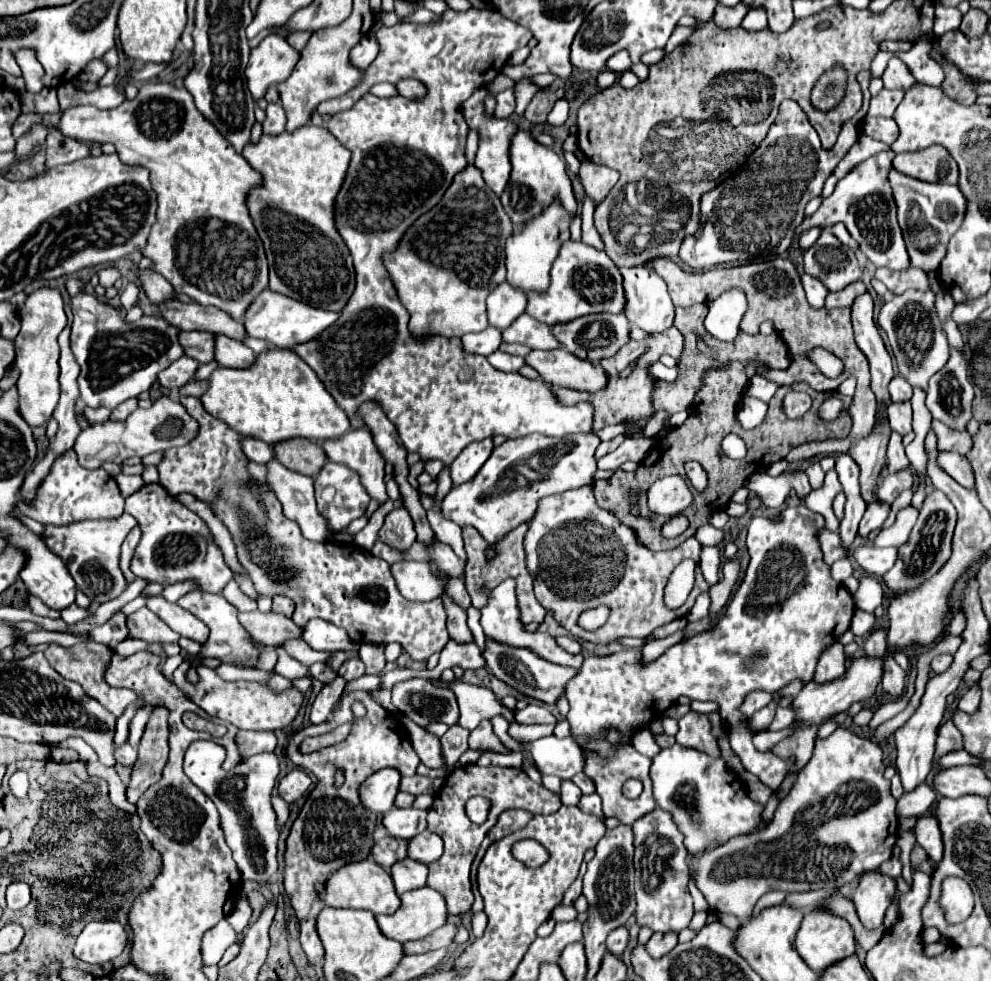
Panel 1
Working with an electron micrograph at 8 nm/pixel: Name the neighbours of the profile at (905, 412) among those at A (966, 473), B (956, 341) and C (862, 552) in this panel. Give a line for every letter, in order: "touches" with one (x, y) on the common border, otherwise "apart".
A: apart
B: apart
C: apart

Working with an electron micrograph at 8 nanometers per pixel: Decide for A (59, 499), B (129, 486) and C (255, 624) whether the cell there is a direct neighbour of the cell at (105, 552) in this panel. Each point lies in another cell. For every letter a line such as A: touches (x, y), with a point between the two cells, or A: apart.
A: touches (84, 521)
B: apart
C: apart

